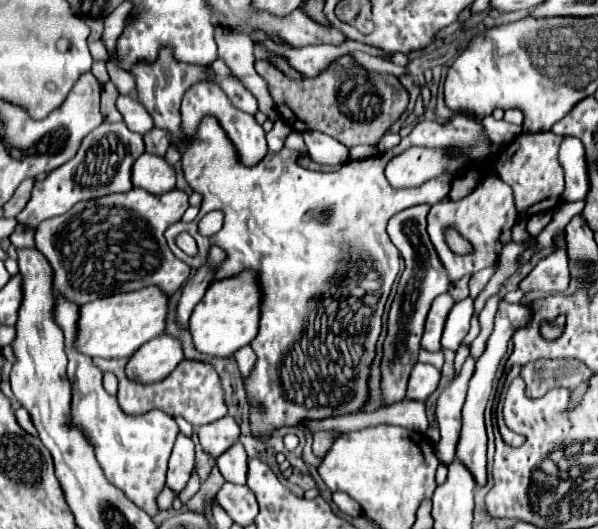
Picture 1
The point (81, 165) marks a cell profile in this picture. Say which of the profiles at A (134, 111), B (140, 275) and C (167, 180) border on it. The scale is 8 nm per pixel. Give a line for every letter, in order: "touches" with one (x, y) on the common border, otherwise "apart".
A: touches (130, 129)
B: touches (97, 197)
C: touches (132, 166)

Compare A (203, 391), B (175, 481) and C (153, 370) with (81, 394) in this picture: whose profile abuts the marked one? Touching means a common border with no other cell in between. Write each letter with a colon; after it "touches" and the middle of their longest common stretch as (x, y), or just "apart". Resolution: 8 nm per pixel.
A: touches (143, 413)
B: touches (168, 459)
C: apart

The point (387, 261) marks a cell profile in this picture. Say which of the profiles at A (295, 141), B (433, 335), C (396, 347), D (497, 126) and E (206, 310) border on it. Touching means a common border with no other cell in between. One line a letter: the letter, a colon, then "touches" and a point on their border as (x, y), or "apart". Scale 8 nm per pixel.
A: touches (292, 150)
B: apart
C: touches (389, 235)
D: touches (486, 131)
E: touches (262, 293)

